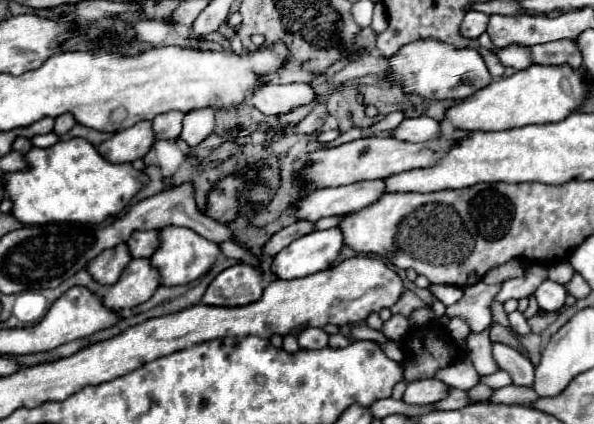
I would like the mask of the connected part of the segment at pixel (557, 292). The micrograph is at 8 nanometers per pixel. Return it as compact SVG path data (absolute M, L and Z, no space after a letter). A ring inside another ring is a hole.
M545 280L537 290L535 290L535 296L537 296L537 302L539 302L539 308L541 310L547 310L547 312L557 312L565 306L565 298L567 298L567 292L563 288L563 284L557 284L553 280Z

